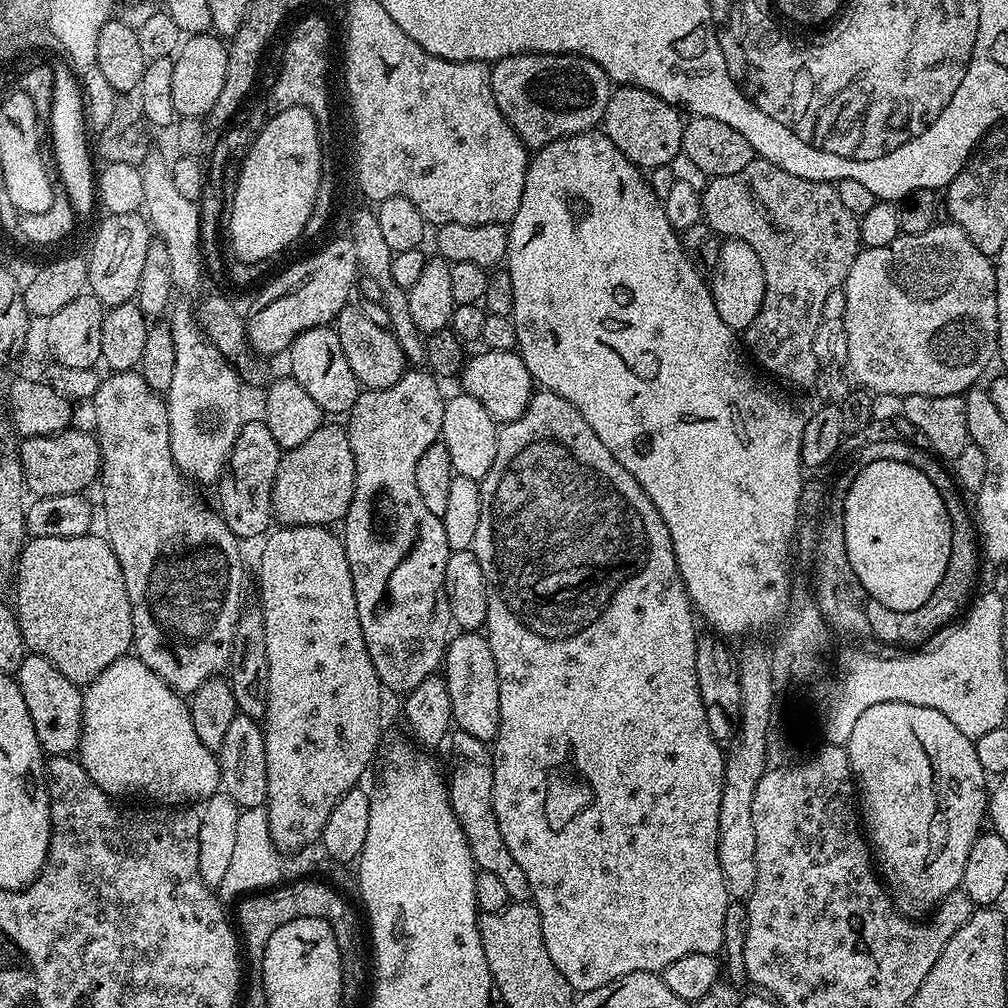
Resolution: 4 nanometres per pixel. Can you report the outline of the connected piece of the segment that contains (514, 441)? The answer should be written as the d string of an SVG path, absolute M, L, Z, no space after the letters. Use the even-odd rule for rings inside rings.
M547 390L533 391L526 410L518 418L507 421L498 432L498 450L494 454L494 466L490 466L490 474L479 481L480 497L482 498L482 518L478 518L478 534L474 534L471 549L478 558L478 566L482 566L482 578L486 582L486 635L488 645L494 654L494 662L498 666L498 710L500 711L500 725L498 734L492 748L492 765L494 766L494 790L492 791L492 805L494 814L498 818L498 830L502 830L502 838L514 854L514 862L522 866L522 874L526 874L526 882L530 882L532 891L531 903L535 904L540 915L542 938L546 946L546 954L550 954L550 962L558 966L562 978L572 987L573 993L583 994L590 990L598 990L598 986L606 986L606 982L614 982L626 974L635 972L663 973L670 962L678 962L678 958L686 958L686 954L710 954L716 956L719 948L724 944L724 923L728 920L728 904L730 897L726 890L726 882L722 882L722 866L718 862L718 810L722 806L722 786L724 785L724 762L726 752L721 741L712 736L710 726L706 722L706 710L702 706L702 694L698 690L698 674L694 670L696 657L696 629L697 621L694 619L692 599L688 596L686 586L680 577L676 565L674 546L670 542L670 534L650 498L638 486L638 482L631 476L619 462L602 446L598 434L590 430L586 418L566 402L558 394Z

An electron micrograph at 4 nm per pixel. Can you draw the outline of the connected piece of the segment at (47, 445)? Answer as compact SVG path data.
M72 426L46 436L25 436L19 442L18 455L33 497L84 494L100 479L100 443L91 431L79 432Z

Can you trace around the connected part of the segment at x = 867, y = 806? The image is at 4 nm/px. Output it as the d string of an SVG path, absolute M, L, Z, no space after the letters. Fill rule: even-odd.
M882 702L878 706L870 706L862 718L854 722L854 730L850 730L850 738L846 745L854 783L858 793L858 816L862 821L862 831L870 845L871 855L878 865L878 872L886 881L894 903L905 916L923 917L931 913L942 897L957 891L963 885L966 858L970 858L970 848L960 848L960 736L962 730L950 722L950 718L938 714L938 710L930 710L926 706L910 706L906 702Z

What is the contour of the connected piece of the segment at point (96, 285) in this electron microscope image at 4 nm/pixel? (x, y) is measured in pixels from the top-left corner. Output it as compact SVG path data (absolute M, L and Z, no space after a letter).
M140 212L108 214L92 236L92 249L86 252L88 262L87 291L100 299L101 304L113 308L135 301L146 250L154 243L154 233Z

